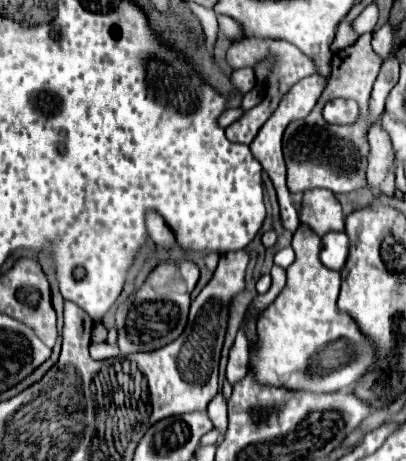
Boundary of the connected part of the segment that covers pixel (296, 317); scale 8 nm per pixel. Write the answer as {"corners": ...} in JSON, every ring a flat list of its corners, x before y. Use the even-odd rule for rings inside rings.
{"corners":[[300,224,294,232,292,248,296,252,296,260,288,266,288,284,256,322,258,344,250,352,248,370,262,386,270,384,274,388,308,390,316,394,338,392,340,388,348,388,356,380,360,380,360,374,364,374,364,368,368,366,368,360,372,360,372,356,368,352,368,344,364,344,364,336,356,332,356,324,352,324,348,316,340,316,340,312,336,312,336,300,340,294,340,274,326,266,320,266,322,238,308,224]]}

